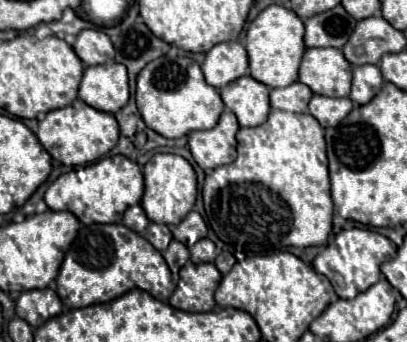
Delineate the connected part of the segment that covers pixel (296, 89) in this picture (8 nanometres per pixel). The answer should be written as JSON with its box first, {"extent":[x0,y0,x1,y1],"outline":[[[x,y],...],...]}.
{"extent":[270,82,312,112],"outline":[[[294,82],[290,86],[270,90],[270,106],[278,110],[308,112],[310,98],[312,98],[312,90],[302,82]]]}

